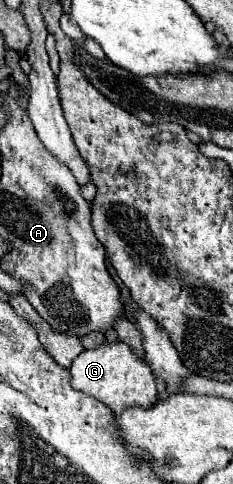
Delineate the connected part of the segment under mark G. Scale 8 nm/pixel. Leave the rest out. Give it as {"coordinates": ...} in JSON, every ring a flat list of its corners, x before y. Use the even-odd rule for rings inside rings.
{"coordinates":[[104,342,98,348,84,350,72,360,72,386,80,392,96,396,102,400,112,412,122,412,128,406,142,406,150,408,158,400,156,378,148,362,138,356,126,342]]}

